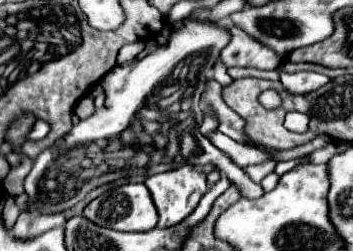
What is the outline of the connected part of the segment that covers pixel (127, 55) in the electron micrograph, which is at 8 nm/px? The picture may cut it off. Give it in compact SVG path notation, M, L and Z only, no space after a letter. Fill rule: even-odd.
M136 41L121 48L117 57L117 65L130 62L136 59L137 55L146 48L144 41Z

